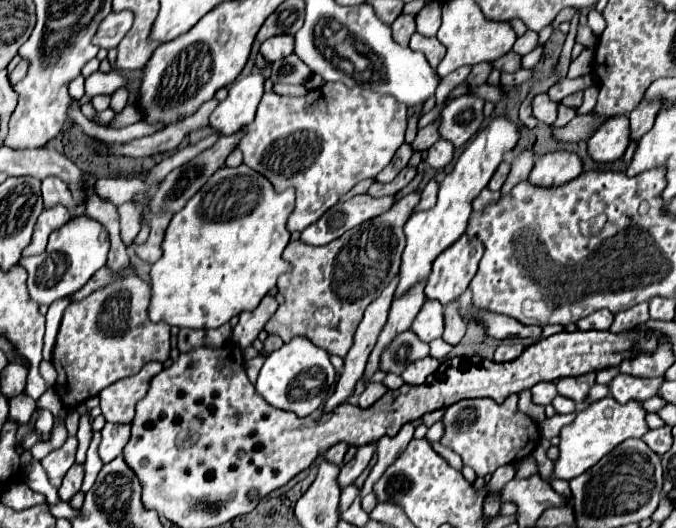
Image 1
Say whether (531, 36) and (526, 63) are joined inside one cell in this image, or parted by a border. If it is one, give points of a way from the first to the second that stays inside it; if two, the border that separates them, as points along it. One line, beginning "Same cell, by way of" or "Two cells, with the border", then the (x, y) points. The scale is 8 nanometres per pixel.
Two cells, with the border (521, 57), (523, 57), (523, 55), (527, 55), (527, 53), (530, 53), (531, 51), (533, 51), (533, 49), (537, 47)

